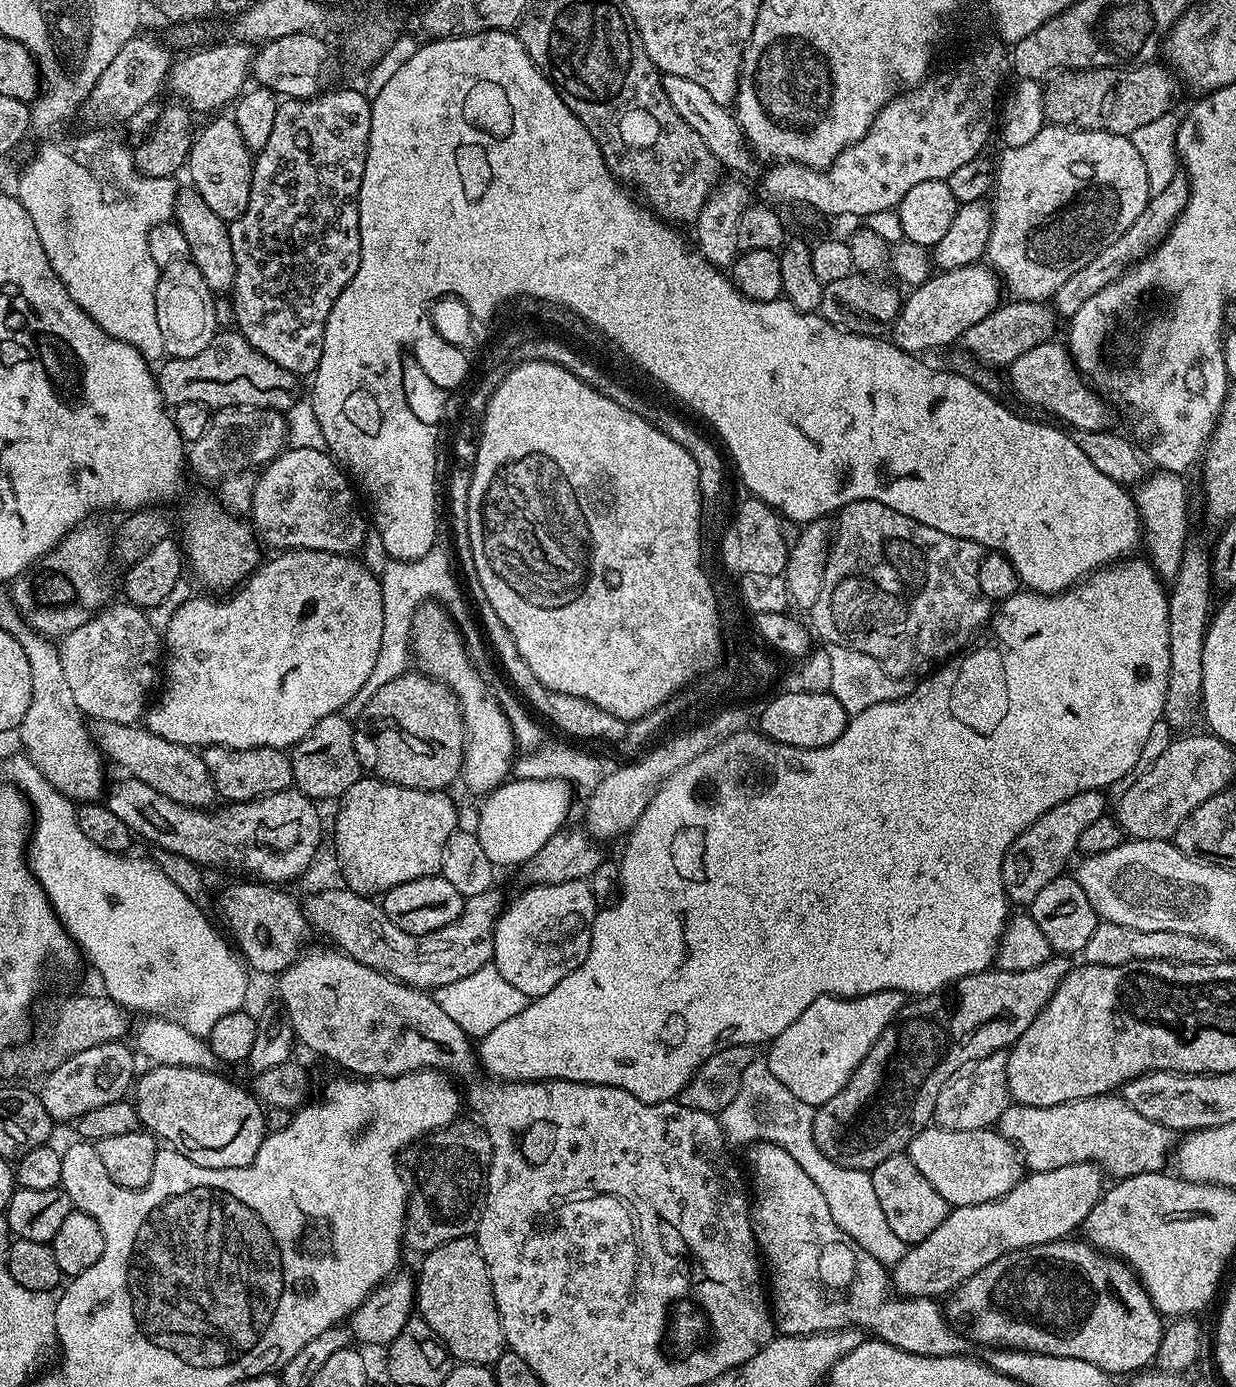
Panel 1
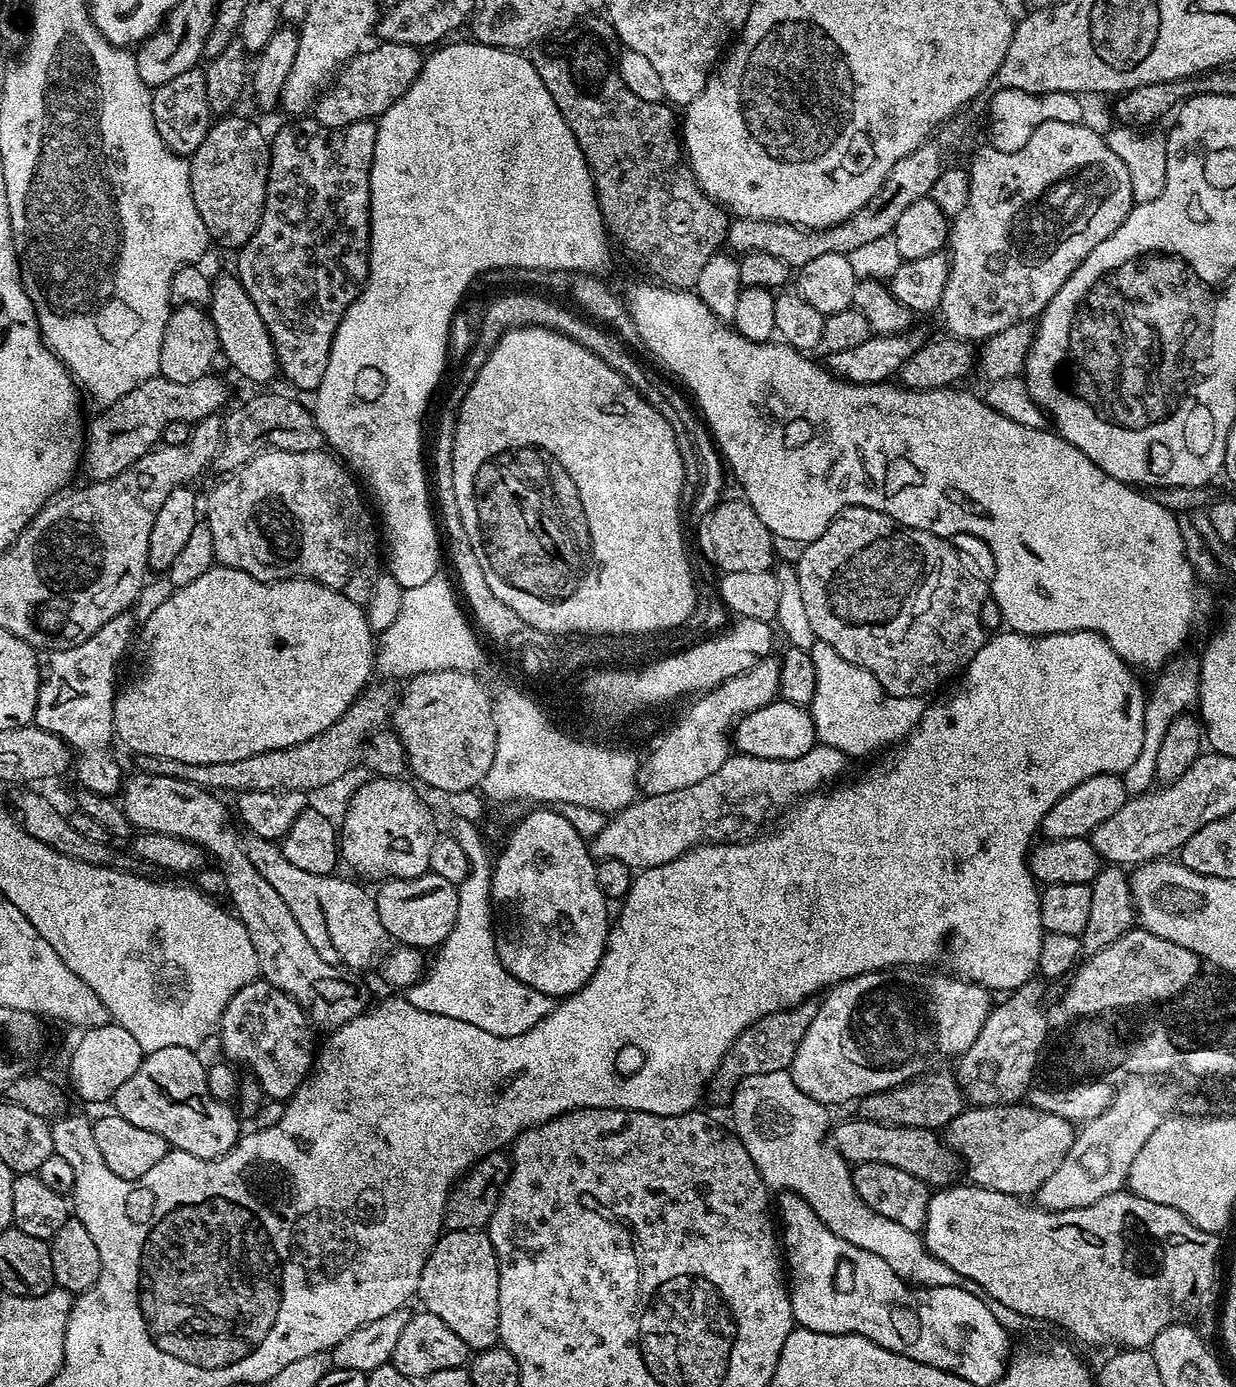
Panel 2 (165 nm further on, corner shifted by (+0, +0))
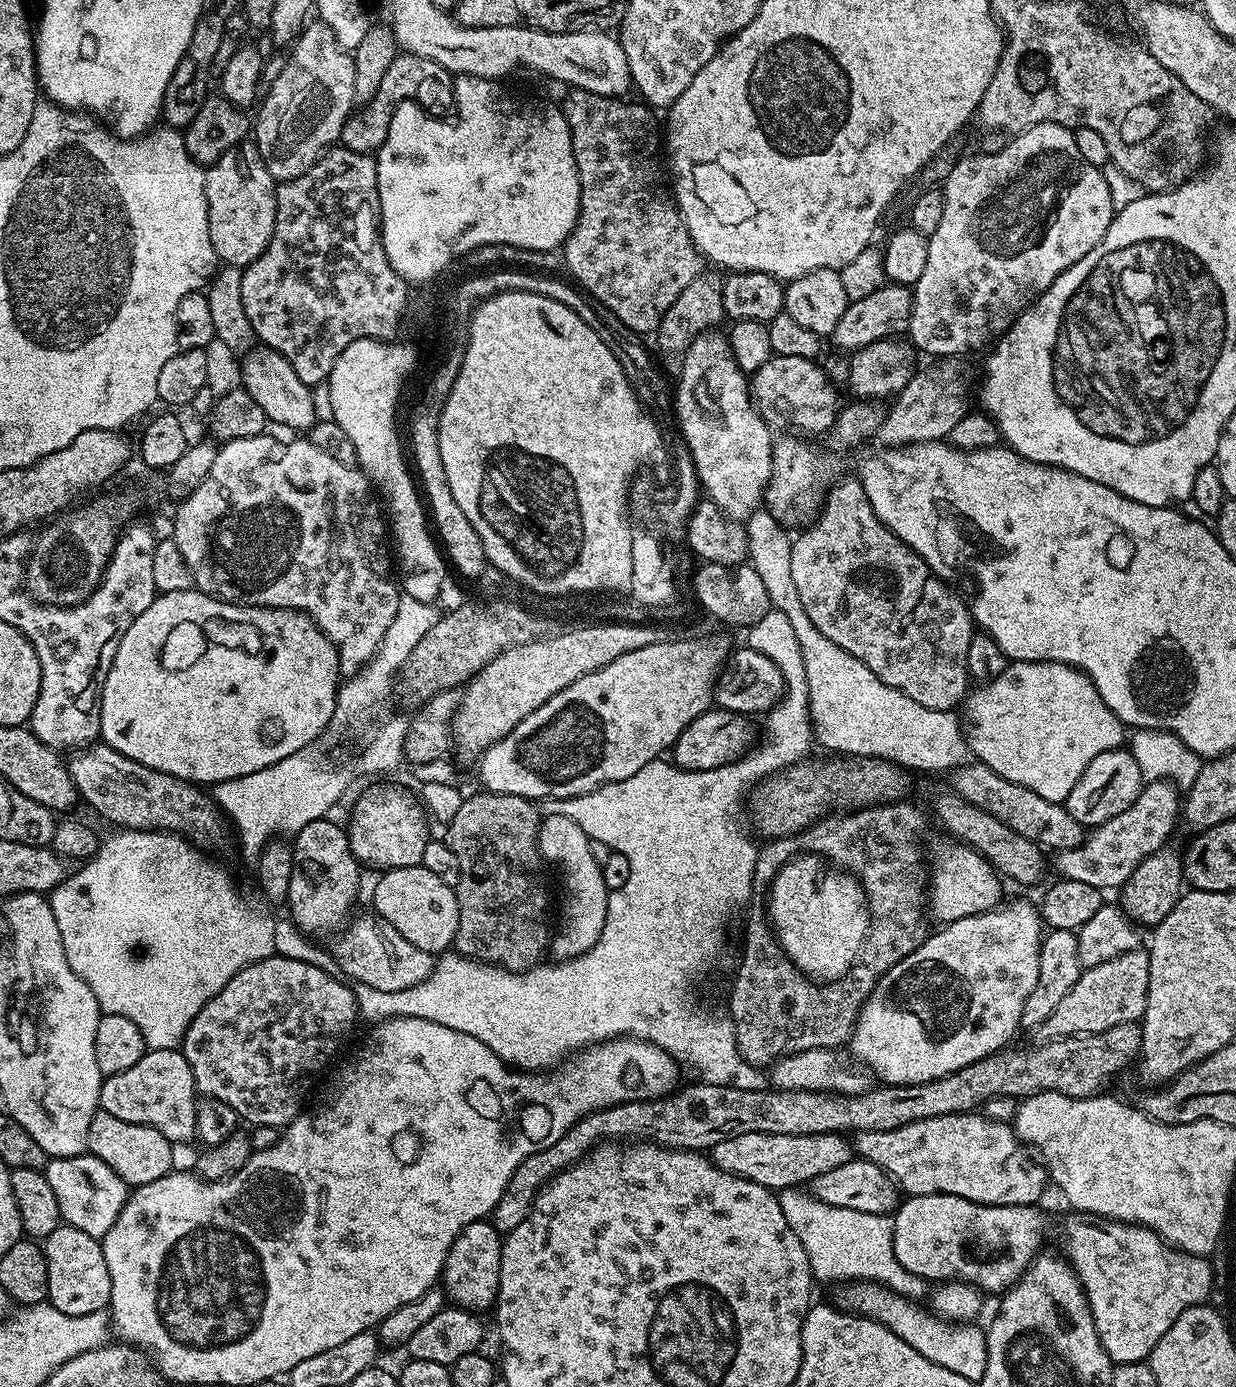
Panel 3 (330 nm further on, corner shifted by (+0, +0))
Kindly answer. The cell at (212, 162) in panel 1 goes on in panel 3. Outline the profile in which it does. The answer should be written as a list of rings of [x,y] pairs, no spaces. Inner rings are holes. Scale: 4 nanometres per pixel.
[[[252,142],[235,144],[226,150],[218,162],[207,165],[204,177],[210,242],[216,251],[217,261],[243,270],[263,254],[274,234],[278,182],[270,170],[266,170],[266,162],[262,162]]]

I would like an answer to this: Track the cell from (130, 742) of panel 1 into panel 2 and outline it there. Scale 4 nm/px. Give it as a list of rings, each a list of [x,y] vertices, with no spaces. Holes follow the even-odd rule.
[[[248,834],[243,837],[243,842],[244,853],[253,863],[254,870],[258,870],[258,874],[262,874],[262,878],[266,878],[274,890],[278,890],[282,902],[290,906],[294,922],[298,922],[310,946],[314,946],[314,950],[318,950],[326,962],[345,970],[368,968],[371,964],[376,966],[381,963],[390,937],[378,918],[376,897],[363,888],[363,883],[355,879],[347,880],[341,874],[310,874],[310,870],[294,866],[277,841]]]

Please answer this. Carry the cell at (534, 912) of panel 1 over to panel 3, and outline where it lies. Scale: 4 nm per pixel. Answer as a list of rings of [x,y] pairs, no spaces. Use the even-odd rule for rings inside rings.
[[[548,814],[541,819],[538,846],[541,861],[552,863],[564,879],[564,917],[560,920],[560,929],[557,932],[555,929],[551,937],[550,952],[556,955],[553,957],[557,961],[573,960],[598,942],[602,926],[606,926],[609,890],[606,882],[602,882],[601,861],[592,853],[593,841],[588,839],[582,826],[562,814]]]

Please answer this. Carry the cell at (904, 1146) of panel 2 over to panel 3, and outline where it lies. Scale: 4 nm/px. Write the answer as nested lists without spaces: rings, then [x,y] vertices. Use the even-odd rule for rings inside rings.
[[[838,1132],[826,1134],[738,1134],[738,1138],[726,1138],[710,1150],[710,1159],[722,1170],[747,1180],[758,1182],[773,1190],[783,1190],[807,1185],[818,1174],[842,1166],[853,1159],[854,1148],[847,1135]]]

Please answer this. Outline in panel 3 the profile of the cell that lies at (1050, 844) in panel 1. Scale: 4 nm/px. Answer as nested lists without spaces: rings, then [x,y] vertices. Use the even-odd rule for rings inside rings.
[[[1127,747],[1106,750],[1082,770],[1082,778],[1074,782],[1074,790],[1064,799],[1064,809],[1077,822],[1085,826],[1095,826],[1122,814],[1122,810],[1130,810],[1134,806],[1134,798],[1144,789],[1146,781],[1142,778],[1142,770],[1138,770],[1138,762],[1134,762],[1134,754]]]

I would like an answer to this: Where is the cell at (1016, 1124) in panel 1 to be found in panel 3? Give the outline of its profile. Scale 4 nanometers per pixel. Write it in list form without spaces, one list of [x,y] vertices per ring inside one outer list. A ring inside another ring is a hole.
[[[955,1112],[949,1116],[922,1118],[894,1130],[857,1132],[854,1136],[854,1152],[859,1159],[875,1162],[896,1183],[901,1193],[908,1196],[929,1196],[941,1192],[990,1206],[1039,1205],[1044,1183],[1047,1185],[1050,1180],[1043,1163],[1028,1157],[1029,1149],[1017,1136],[1011,1123],[1003,1124],[1000,1120],[980,1115],[976,1112]]]

